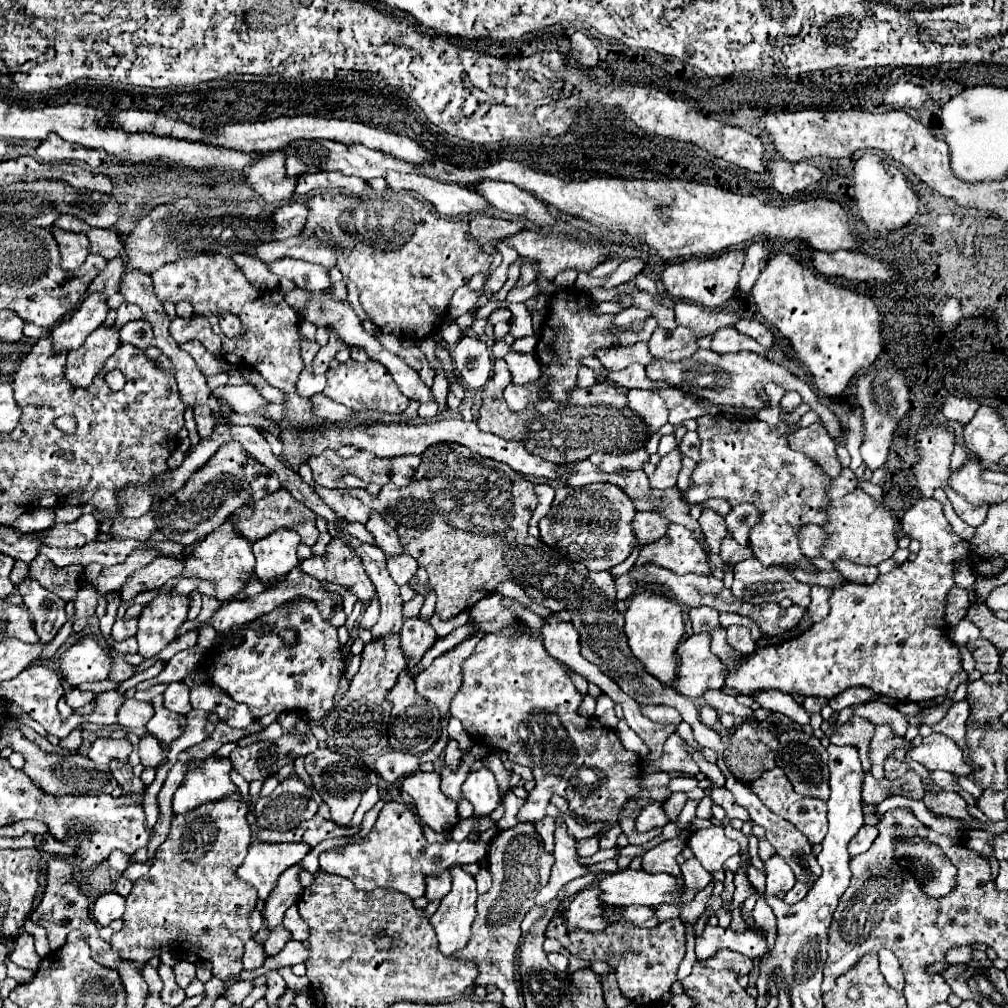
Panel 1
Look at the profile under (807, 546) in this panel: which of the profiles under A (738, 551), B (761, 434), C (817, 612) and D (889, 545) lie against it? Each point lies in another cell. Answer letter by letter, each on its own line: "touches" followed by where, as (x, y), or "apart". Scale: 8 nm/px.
A: apart
B: touches (798, 538)
C: apart
D: touches (825, 541)

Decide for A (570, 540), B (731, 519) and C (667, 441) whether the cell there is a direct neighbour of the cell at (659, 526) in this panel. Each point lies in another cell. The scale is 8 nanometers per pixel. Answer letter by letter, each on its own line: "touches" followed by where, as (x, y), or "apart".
A: touches (633, 529)
B: apart
C: apart

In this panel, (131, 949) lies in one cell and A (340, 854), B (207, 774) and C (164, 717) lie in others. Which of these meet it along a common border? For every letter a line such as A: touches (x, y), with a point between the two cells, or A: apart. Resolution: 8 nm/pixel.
A: apart
B: touches (205, 803)
C: apart

